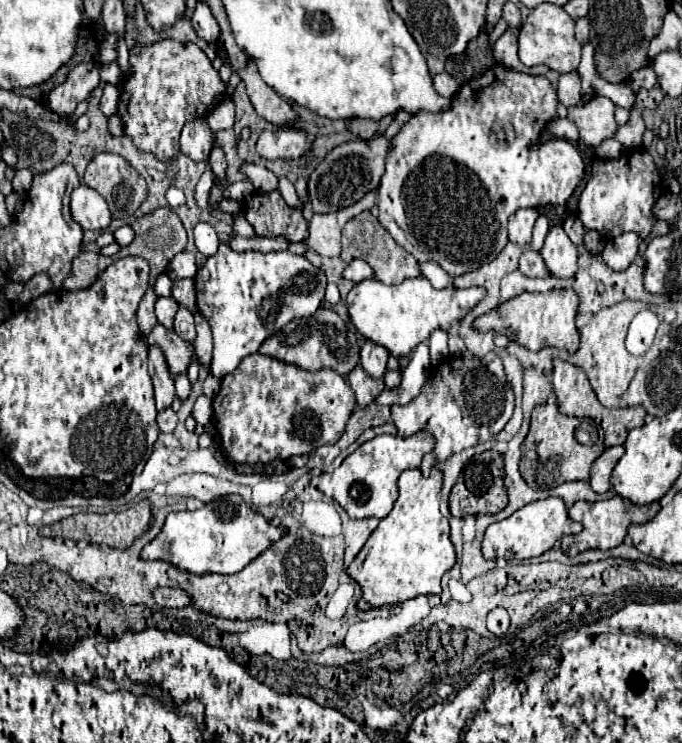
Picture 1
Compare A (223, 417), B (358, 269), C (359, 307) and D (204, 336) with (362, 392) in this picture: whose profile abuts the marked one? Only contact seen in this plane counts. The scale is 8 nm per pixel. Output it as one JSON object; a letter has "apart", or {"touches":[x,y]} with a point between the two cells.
{"A":{"touches":[352,390]},"B":"apart","C":"apart","D":"apart"}

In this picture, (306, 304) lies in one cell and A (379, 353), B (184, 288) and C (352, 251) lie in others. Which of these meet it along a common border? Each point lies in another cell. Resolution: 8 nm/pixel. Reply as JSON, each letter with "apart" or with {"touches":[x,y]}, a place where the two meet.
{"A":"apart","B":{"touches":[195,294]},"C":"apart"}

